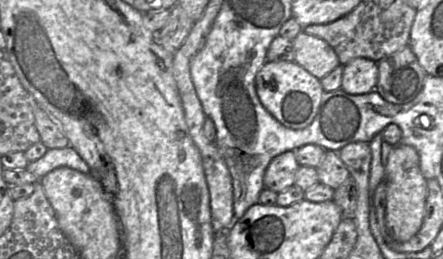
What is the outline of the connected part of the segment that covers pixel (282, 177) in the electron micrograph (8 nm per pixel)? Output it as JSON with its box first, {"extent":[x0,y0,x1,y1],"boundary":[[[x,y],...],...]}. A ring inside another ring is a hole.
{"extent":[264,151,300,193],"boundary":[[[287,151],[276,156],[265,171],[264,187],[281,193],[291,186],[295,186],[295,177],[299,168],[300,165],[293,151]]]}

